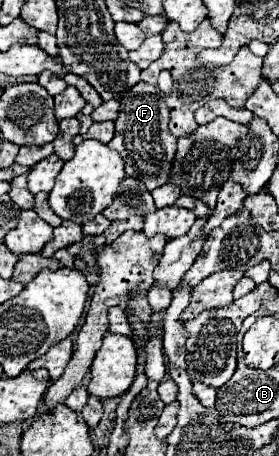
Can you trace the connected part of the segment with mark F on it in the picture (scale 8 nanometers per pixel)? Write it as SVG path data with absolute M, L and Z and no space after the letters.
M141 81L131 91L127 91L127 95L123 95L121 113L119 119L115 121L115 137L107 145L123 157L125 173L129 177L143 181L147 191L153 191L169 183L177 151L177 139L171 135L167 125L169 125L169 109L159 87Z

